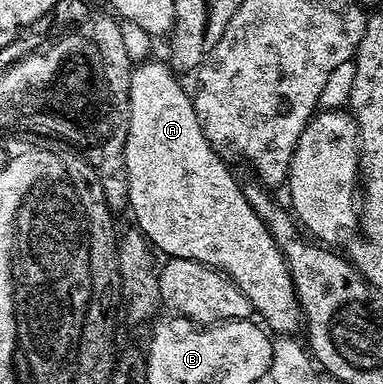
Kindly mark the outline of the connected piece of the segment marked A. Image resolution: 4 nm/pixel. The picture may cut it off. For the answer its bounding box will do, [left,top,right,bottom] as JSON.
[123,61,301,335]

